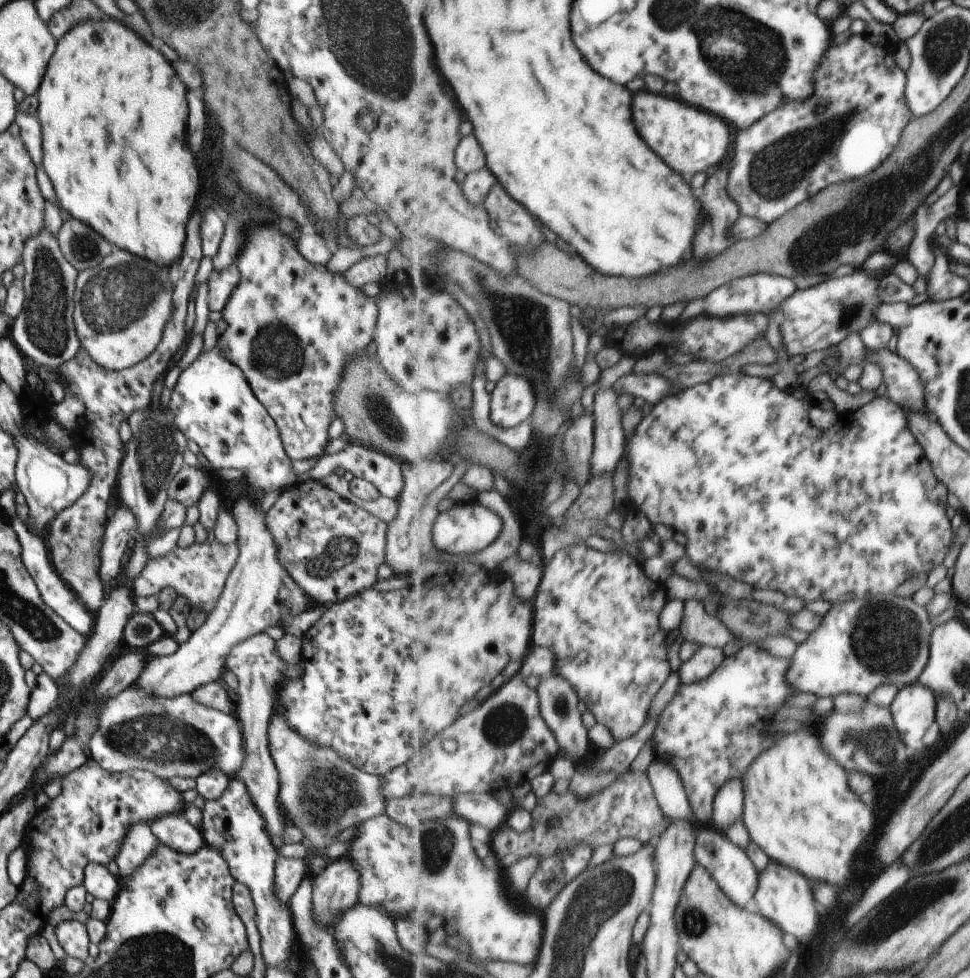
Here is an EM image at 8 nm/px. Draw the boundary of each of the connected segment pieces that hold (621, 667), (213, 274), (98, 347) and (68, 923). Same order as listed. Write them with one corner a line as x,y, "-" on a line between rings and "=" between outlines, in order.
581,541
557,551
543,572
544,575
540,582
541,588
539,588
539,592
536,592
537,598
533,602
535,604
535,630
533,630
531,644
535,644
536,647
545,646
545,648
549,648
549,650
555,652
555,675
559,674
559,676
563,676
577,690
579,698
585,702
586,708
593,713
599,724
608,726
618,741
632,737
643,728
643,725
647,721
649,708
651,708
657,692
663,688
663,684
667,682
667,678
673,672
673,668
669,664
669,658
667,658
667,639
669,639
669,634
659,624
659,614
661,614
661,610
667,604
666,588
663,588
663,584
657,584
657,581
651,580
643,572
641,565
636,562
635,557
631,557
623,549
604,552
603,550
585,547
=
233,262
227,268
211,271
206,279
208,288
207,306
211,310
221,310
239,280
237,265
=
115,250
95,266
79,271
74,282
72,319
80,346
93,362
110,371
132,367
145,360
156,349
164,333
164,326
171,317
172,292
167,268
159,268
153,262
123,250
=
68,917
57,923
54,933
59,946
65,951
66,956
72,956
79,960
87,960
88,939
84,924

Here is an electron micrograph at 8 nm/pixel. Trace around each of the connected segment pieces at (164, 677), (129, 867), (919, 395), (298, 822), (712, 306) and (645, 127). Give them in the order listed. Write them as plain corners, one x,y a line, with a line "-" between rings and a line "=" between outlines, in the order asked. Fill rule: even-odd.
251,494
242,495
233,504
231,513
236,524
237,560
230,568
223,590
212,611
205,617
203,624
193,630
187,641
181,643
172,655
147,658
145,668
139,672
139,676
135,678
133,684
141,686
141,689
147,692
148,697
172,699
177,695
192,693
197,687
215,682
221,674
221,668
224,668
225,655
233,645
255,633
261,633
267,626
281,626
290,616
296,617
315,606
305,591
291,580
289,573
280,565
272,534
268,531
265,522
266,513
259,509
259,497
-
281,588
283,588
283,600
277,598
=
146,822
131,823
126,828
117,854
114,856
118,879
124,880
131,874
153,852
158,842
158,838
155,838
=
866,347
864,363
878,363
884,370
884,384
888,396
905,410
925,411
931,415
924,399
924,386
915,367
898,352
888,347
871,349
=
277,712
270,716
267,734
269,754
278,776
277,802
284,813
287,824
301,830
302,840
299,843
307,849
307,854
301,860
305,865
309,880
313,882
318,874
328,866
329,861
325,856
319,854
319,850
336,842
335,838
344,827
354,828
358,823
384,813
386,799
382,793
382,778
353,766
352,762
336,753
332,748
306,740
289,726
283,715
=
755,273
733,279
730,283
716,288
705,297
706,309
701,315
708,317
728,317
739,313
765,313
782,307
782,302
792,296
797,290
795,282
789,277
770,275
769,273
=
639,92
633,102
633,114
645,142
649,142
649,146
653,146
653,150
657,150
657,154
661,154
661,158
665,158
665,162
669,162
669,166
673,166
673,170
677,170
687,182
699,172
707,172
717,164
721,166
730,152
731,130
721,118
693,108
673,96

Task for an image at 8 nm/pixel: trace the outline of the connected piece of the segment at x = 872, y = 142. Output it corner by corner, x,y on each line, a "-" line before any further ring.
861,33
852,34
847,41
841,43
828,50
829,54
823,58
819,70
817,70
817,78
815,78
815,94
809,100
793,100
787,102
783,106
779,106
777,110
773,110
773,114
761,118
761,122
755,122
749,130
741,130
737,134
737,146
735,146
735,158
733,158
733,168
730,164
730,175
728,178
729,196
741,206
740,212
743,215
758,218
764,223
772,223
783,218
789,211
795,210
802,202
820,193
823,189
827,189
840,182
852,181
854,178
863,178
866,174
872,173
878,166
881,166
885,159
900,144
904,128
912,121
914,114
909,108
906,99
907,74
901,72
901,68
895,62
893,52
889,50
889,46
885,44
871,44

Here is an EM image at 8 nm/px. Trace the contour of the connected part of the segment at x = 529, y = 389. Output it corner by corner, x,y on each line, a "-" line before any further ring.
507,371
491,392
490,417
496,426
511,428
527,420
536,409
536,390
523,375

